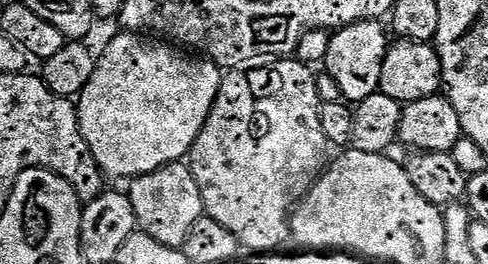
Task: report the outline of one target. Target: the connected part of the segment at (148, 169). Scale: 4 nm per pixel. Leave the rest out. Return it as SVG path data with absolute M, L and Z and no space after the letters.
M138 33L121 34L107 45L106 52L97 60L88 85L77 100L76 114L79 123L88 128L91 140L102 139L100 167L103 172L145 177L189 156L196 137L204 129L206 118L214 108L223 72L217 63L211 63L205 57L191 57L177 46L154 42Z

